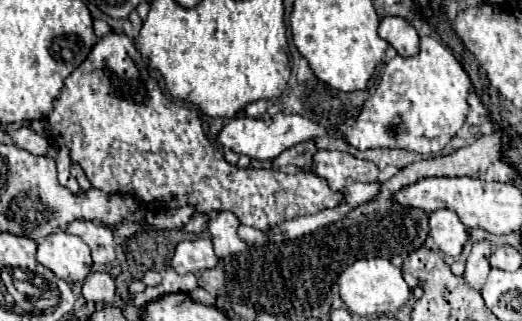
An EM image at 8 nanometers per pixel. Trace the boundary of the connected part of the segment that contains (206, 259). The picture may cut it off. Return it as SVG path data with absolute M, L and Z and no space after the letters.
M195 238L195 240L183 240L177 244L171 266L179 274L187 274L187 272L213 268L217 260L219 258L213 252L213 242L209 238Z

